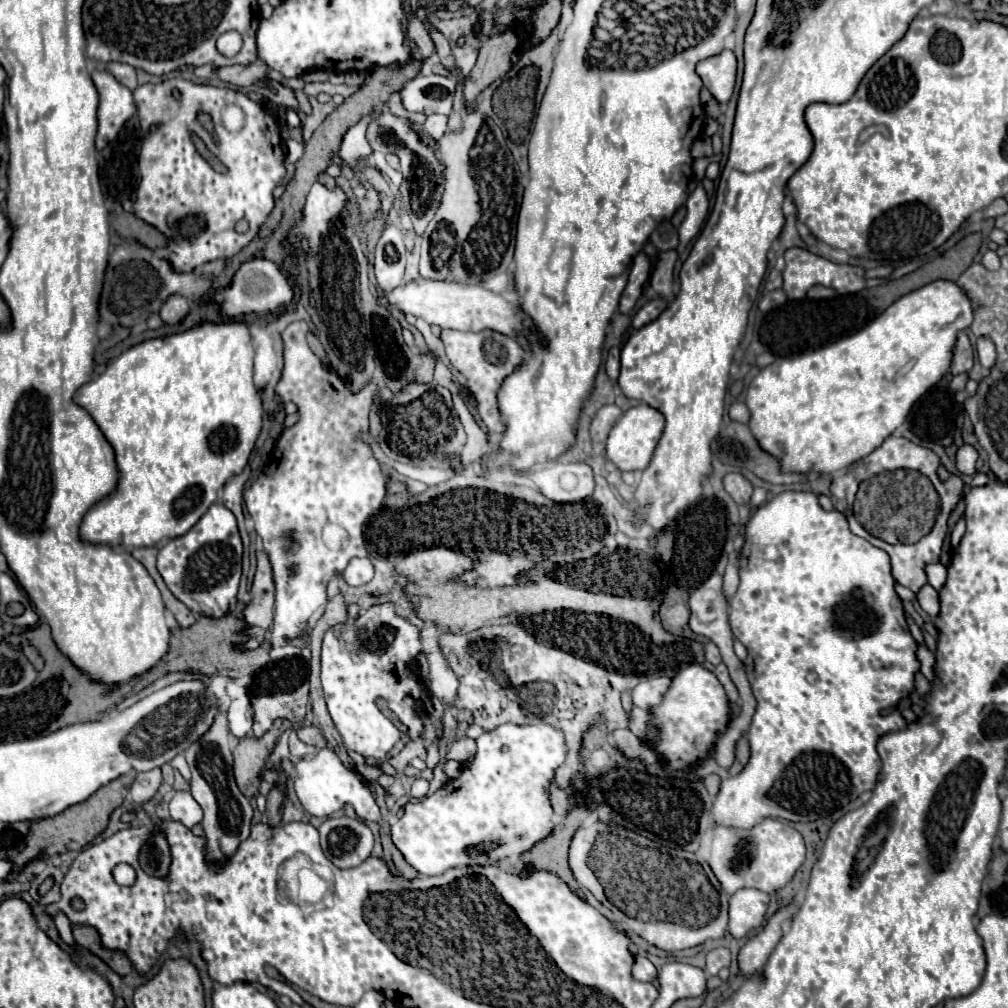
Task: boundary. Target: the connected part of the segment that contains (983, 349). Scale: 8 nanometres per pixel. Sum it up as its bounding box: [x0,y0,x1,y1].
[976,343,996,369]

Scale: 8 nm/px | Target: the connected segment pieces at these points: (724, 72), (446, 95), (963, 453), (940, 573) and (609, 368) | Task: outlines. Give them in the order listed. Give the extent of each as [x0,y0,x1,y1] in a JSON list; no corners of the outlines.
[[696,51,736,103],[402,75,458,115],[956,445,978,475],[924,563,946,589],[606,347,620,381]]

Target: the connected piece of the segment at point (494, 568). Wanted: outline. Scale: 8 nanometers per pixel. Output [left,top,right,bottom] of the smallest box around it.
[462,553,534,587]

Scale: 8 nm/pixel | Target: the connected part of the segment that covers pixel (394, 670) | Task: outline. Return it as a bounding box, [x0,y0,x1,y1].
[322,603,426,757]

